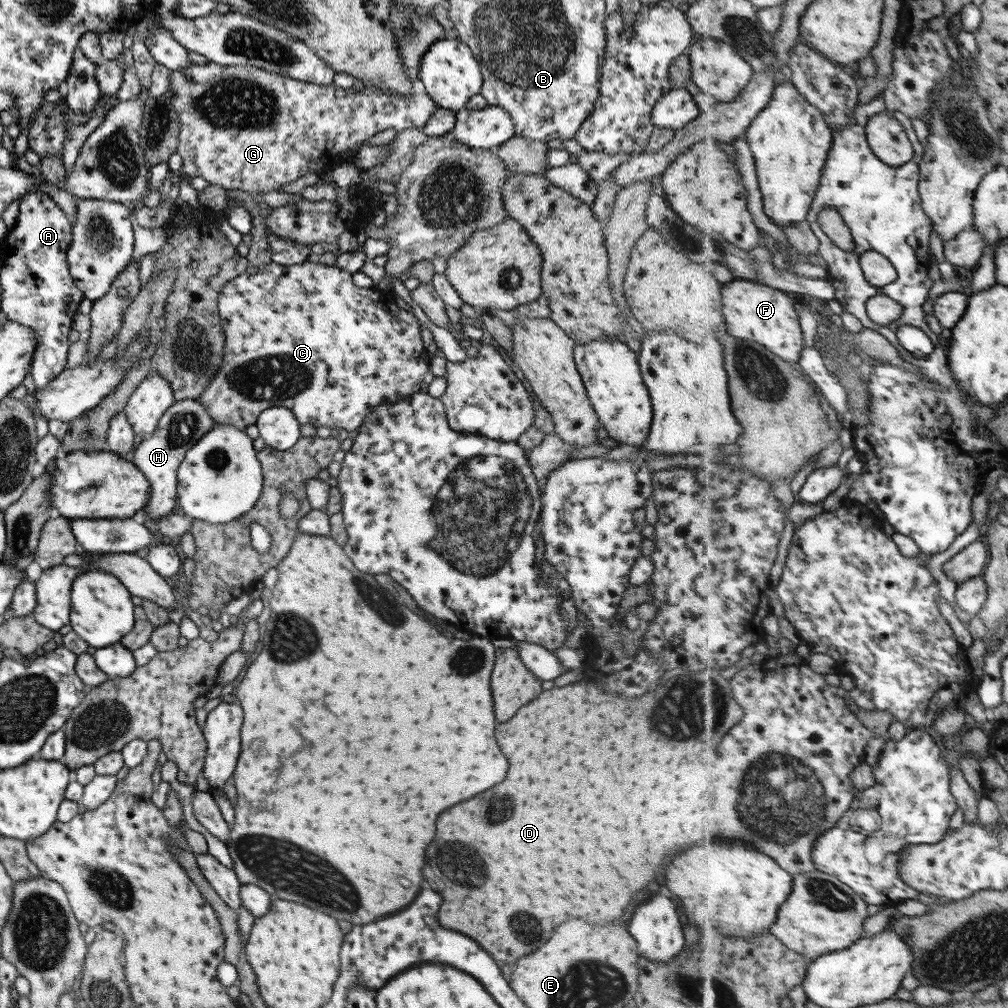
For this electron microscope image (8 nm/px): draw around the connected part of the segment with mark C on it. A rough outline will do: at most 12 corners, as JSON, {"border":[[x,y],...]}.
{"border":[[249,265],[197,399],[352,431],[431,357],[388,288]]}

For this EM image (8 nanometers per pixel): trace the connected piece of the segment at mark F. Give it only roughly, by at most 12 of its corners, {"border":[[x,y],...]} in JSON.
{"border":[[725,284],[730,334],[788,362],[802,358],[795,296]]}

